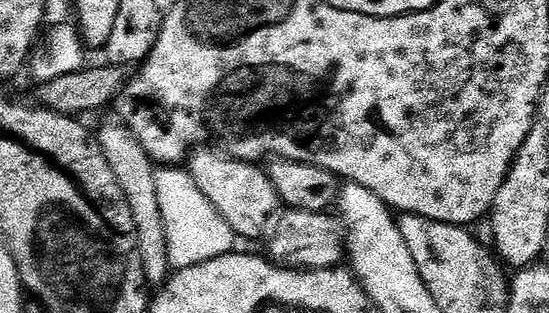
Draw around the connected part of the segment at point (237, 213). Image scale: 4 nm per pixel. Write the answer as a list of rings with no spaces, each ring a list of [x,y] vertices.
[[[196,151],[191,154],[190,176],[192,182],[196,184],[198,191],[202,191],[202,195],[206,195],[206,199],[210,199],[210,203],[218,211],[218,215],[222,215],[222,219],[226,219],[226,223],[230,223],[237,238],[260,236],[263,238],[282,209],[278,191],[267,172],[255,164],[234,161],[231,157],[221,155],[219,152],[216,152],[217,154],[208,152],[216,151]]]

